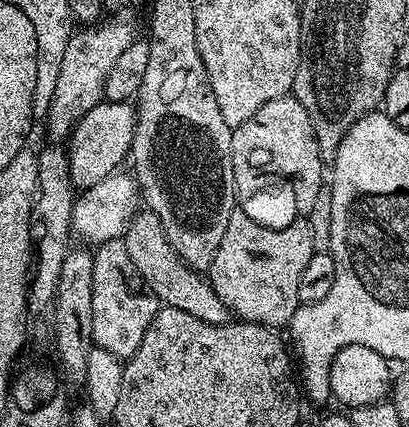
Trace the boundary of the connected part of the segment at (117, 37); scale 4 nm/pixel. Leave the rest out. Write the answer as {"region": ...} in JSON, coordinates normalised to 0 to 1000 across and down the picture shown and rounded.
{"region":[[[267,37],[254,47],[240,49],[235,59],[218,56],[205,66],[191,68],[164,103],[164,122],[154,122],[154,150],[144,159],[144,187],[134,187],[134,215],[130,239],[120,246],[115,288],[120,304],[130,314],[166,316],[186,295],[188,283],[208,269],[222,253],[232,253],[252,237],[257,225],[257,190],[262,169],[271,169],[271,157],[281,152],[281,141],[291,141],[293,126],[308,112],[320,112],[320,103],[337,87],[335,70],[313,52],[306,37]]]}

